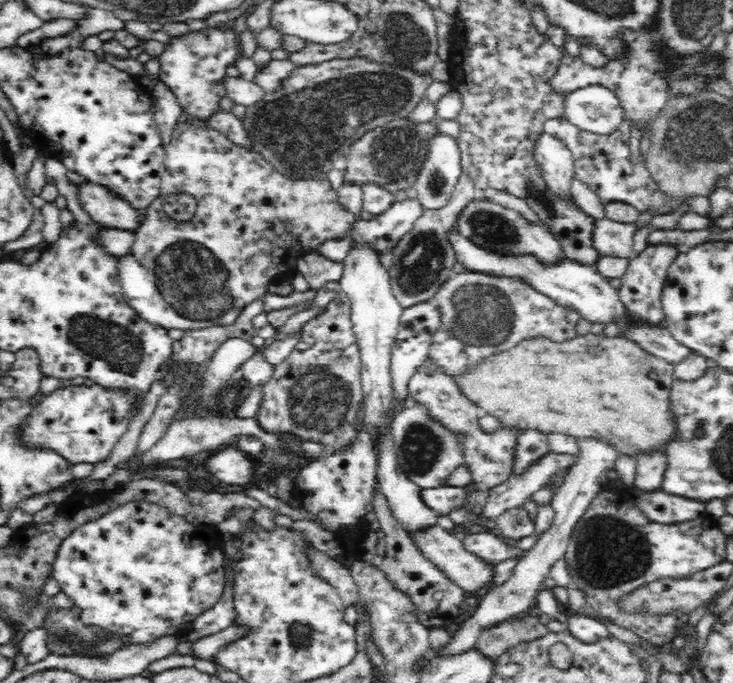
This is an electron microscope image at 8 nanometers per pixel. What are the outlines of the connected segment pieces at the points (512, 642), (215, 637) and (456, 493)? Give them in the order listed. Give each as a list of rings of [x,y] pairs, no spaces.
[[[533,611],[511,621],[500,622],[482,629],[473,650],[484,658],[494,661],[510,648],[548,633],[550,627],[540,624],[538,614]]]
[[[230,625],[214,634],[198,637],[194,642],[191,642],[191,654],[197,658],[212,661],[224,645],[246,633],[245,626]]]
[[[475,484],[468,486],[444,485],[441,487],[421,488],[421,501],[438,515],[448,515],[456,507],[464,506],[470,490],[476,489]]]

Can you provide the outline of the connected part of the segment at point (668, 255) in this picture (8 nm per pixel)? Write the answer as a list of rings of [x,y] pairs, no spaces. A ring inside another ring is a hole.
[[[646,245],[646,248],[629,259],[627,271],[621,278],[622,286],[617,289],[618,298],[623,304],[625,318],[629,326],[645,326],[645,328],[660,328],[664,322],[664,309],[661,294],[670,263],[678,251],[668,245]]]

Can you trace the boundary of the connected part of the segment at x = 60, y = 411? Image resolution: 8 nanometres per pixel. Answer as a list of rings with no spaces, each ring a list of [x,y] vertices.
[[[100,383],[92,386],[62,386],[40,396],[40,402],[32,406],[15,428],[15,434],[25,448],[52,450],[71,465],[78,462],[99,464],[110,456],[116,442],[128,430],[132,416],[144,402],[144,393],[134,393],[134,390],[120,387],[104,387]]]

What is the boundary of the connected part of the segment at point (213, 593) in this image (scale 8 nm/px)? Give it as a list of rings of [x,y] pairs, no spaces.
[[[128,502],[124,505],[120,504],[113,510],[108,510],[106,514],[99,515],[97,519],[91,519],[90,522],[82,523],[82,526],[74,527],[72,534],[68,538],[64,538],[60,542],[56,558],[52,562],[51,577],[58,581],[60,589],[70,596],[73,605],[82,608],[81,620],[90,625],[98,624],[106,627],[108,631],[116,631],[116,633],[126,637],[130,644],[145,644],[146,642],[154,642],[156,639],[165,635],[174,635],[178,630],[183,629],[184,624],[192,622],[198,614],[202,614],[204,610],[212,608],[222,596],[224,588],[224,554],[223,550],[214,550],[214,552],[206,552],[206,556],[202,554],[204,548],[198,550],[192,544],[194,540],[194,526],[192,523],[186,522],[184,516],[171,514],[167,508],[148,502]]]

